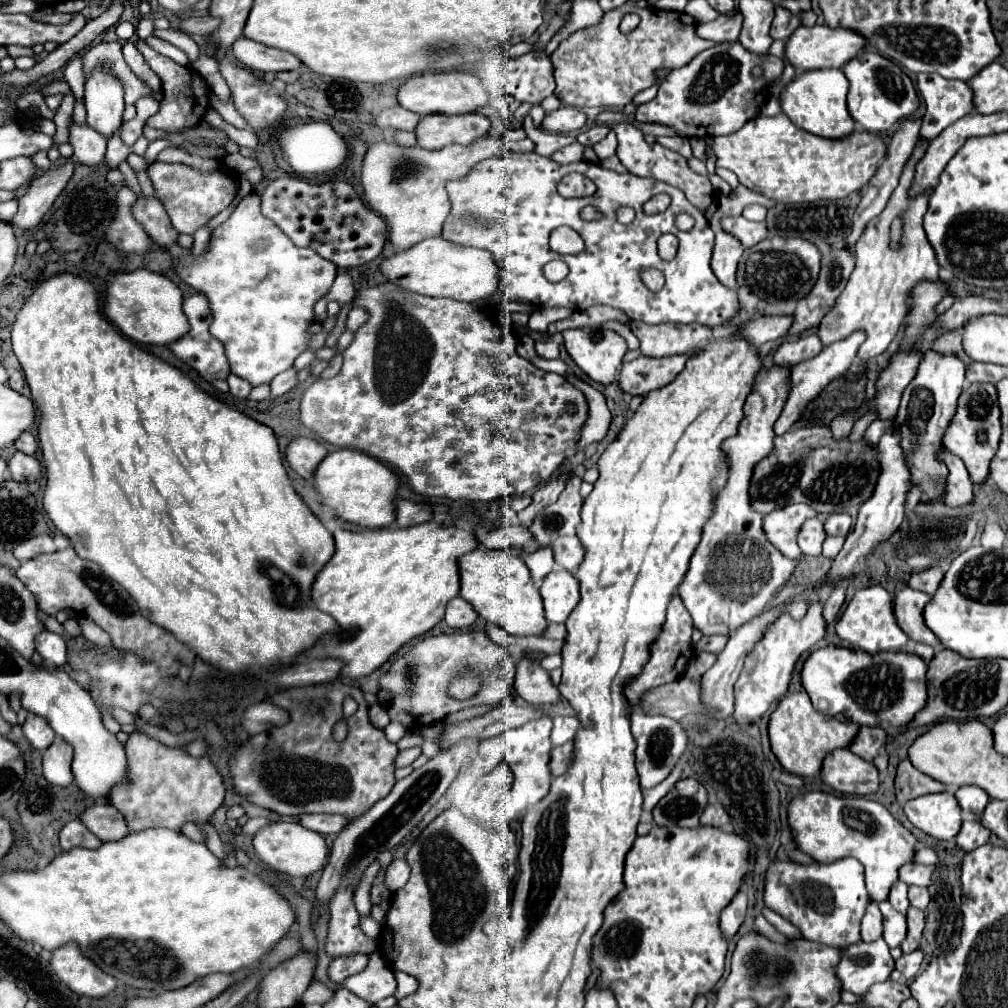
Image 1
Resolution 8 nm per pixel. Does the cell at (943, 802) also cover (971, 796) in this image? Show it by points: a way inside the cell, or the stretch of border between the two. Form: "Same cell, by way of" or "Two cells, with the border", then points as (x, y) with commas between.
Two cells, with the border (954, 791), (957, 802), (960, 804), (961, 812), (963, 815)

